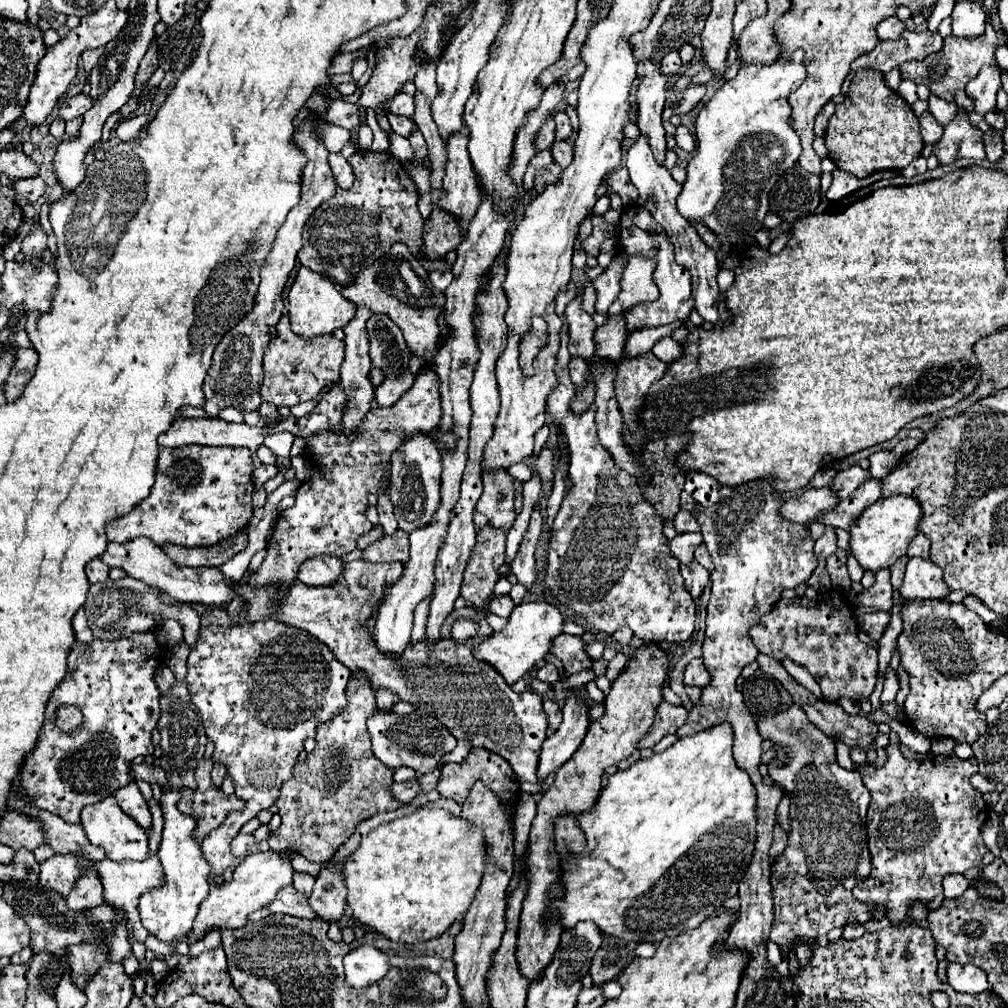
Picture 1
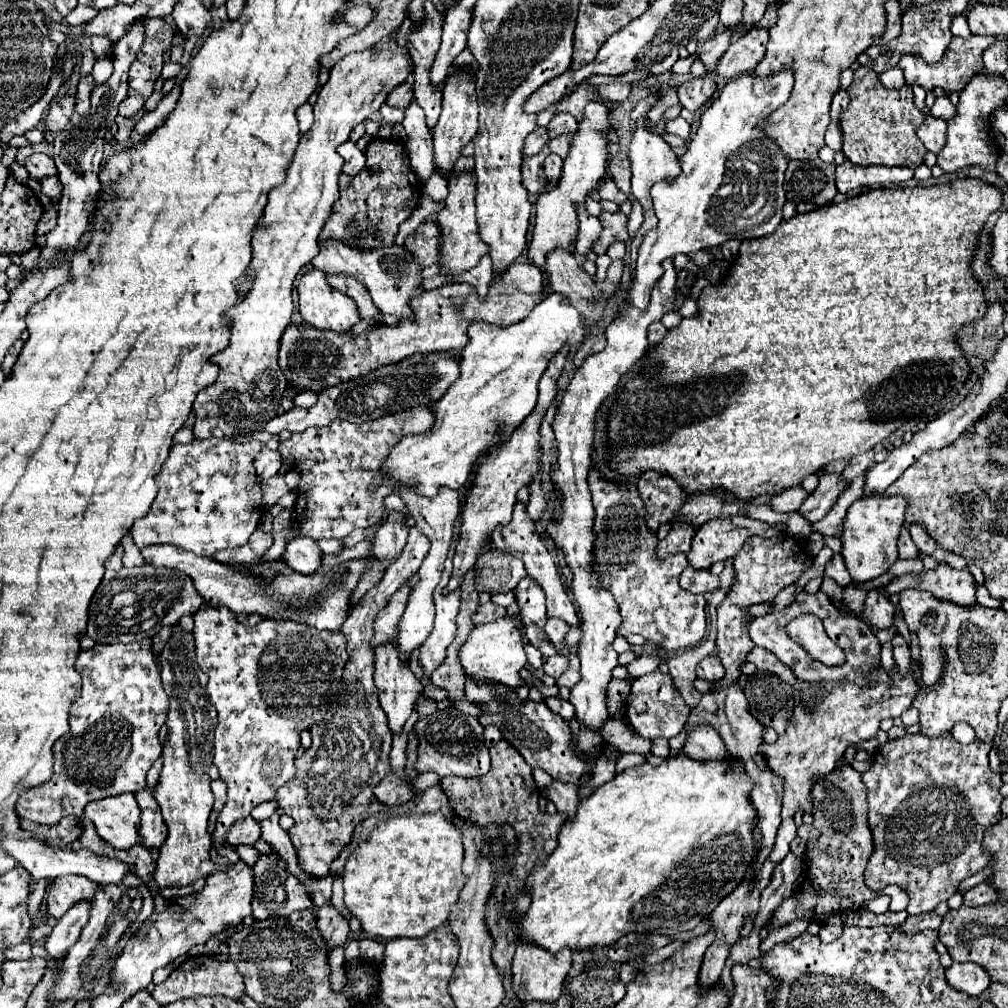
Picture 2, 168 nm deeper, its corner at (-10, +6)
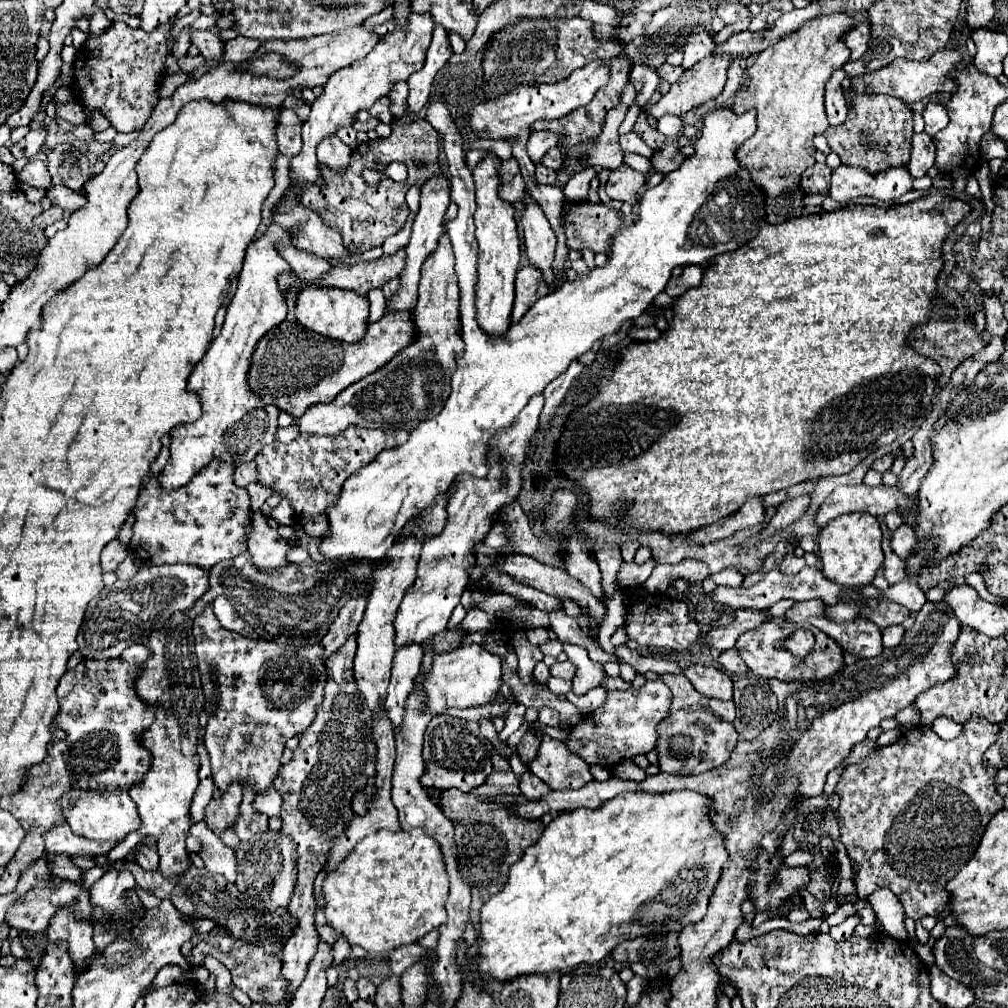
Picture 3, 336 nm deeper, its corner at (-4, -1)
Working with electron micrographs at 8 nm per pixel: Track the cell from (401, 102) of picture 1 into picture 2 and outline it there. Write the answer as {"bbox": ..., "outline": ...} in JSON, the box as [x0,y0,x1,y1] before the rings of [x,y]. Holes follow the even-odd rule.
{"bbox":[387,80,415,110],"outline":[[[411,80],[403,82],[403,86],[397,86],[397,88],[387,96],[387,104],[389,104],[389,106],[395,106],[395,108],[401,108],[401,110],[405,110],[413,100],[415,100],[415,94],[413,94]]]}

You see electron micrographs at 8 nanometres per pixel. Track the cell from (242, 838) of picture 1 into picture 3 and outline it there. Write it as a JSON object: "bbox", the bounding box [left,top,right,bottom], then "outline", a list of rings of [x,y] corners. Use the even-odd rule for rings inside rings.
{"bbox":[205,785,241,835],"outline":[[[231,785],[229,793],[225,793],[225,797],[221,797],[221,801],[217,801],[217,799],[209,801],[209,805],[205,809],[207,827],[213,829],[217,835],[223,833],[223,829],[233,827],[237,821],[237,815],[239,815],[239,805],[241,805],[241,787]]]}

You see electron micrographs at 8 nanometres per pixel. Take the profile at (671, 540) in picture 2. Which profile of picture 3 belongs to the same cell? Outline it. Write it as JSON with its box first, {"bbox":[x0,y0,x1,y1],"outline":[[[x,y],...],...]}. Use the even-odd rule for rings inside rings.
{"bbox":[617,559,657,587],"outline":[[[653,559],[645,561],[643,565],[623,563],[621,569],[617,571],[617,583],[619,583],[621,587],[631,587],[633,583],[645,583],[655,565],[657,565],[657,563],[655,563]]]}

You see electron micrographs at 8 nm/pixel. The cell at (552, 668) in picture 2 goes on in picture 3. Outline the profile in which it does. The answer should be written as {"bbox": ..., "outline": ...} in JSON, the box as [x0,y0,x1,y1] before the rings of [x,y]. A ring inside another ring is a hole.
{"bbox":[551,661,575,679],"outline":[[[563,661],[563,663],[555,663],[551,667],[551,675],[553,677],[561,677],[561,679],[573,679],[573,669],[575,665],[571,661]]]}

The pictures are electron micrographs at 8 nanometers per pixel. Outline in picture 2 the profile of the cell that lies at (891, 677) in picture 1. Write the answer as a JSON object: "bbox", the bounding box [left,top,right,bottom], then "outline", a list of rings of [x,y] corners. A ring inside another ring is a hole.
{"bbox":[891,636,911,676],"outline":[[[901,636],[893,638],[891,640],[893,644],[893,652],[895,652],[895,662],[899,666],[899,674],[905,676],[909,672],[909,666],[911,666],[911,656],[909,656],[909,646],[905,644],[905,640]]]}

